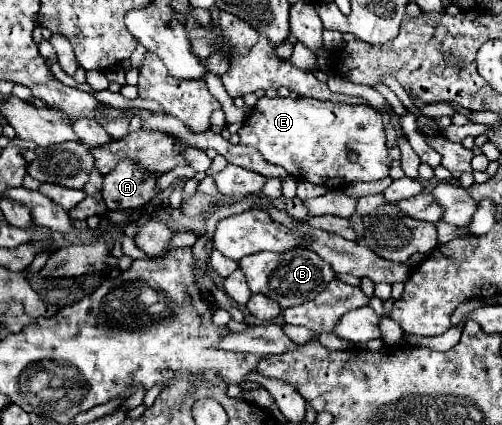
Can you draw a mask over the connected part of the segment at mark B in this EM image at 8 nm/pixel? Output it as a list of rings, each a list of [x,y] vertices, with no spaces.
[[[293,250],[293,252],[257,252],[239,260],[239,268],[247,278],[253,294],[265,294],[273,298],[283,310],[313,300],[321,294],[327,284],[335,278],[335,272],[325,260],[321,260],[313,250]]]

